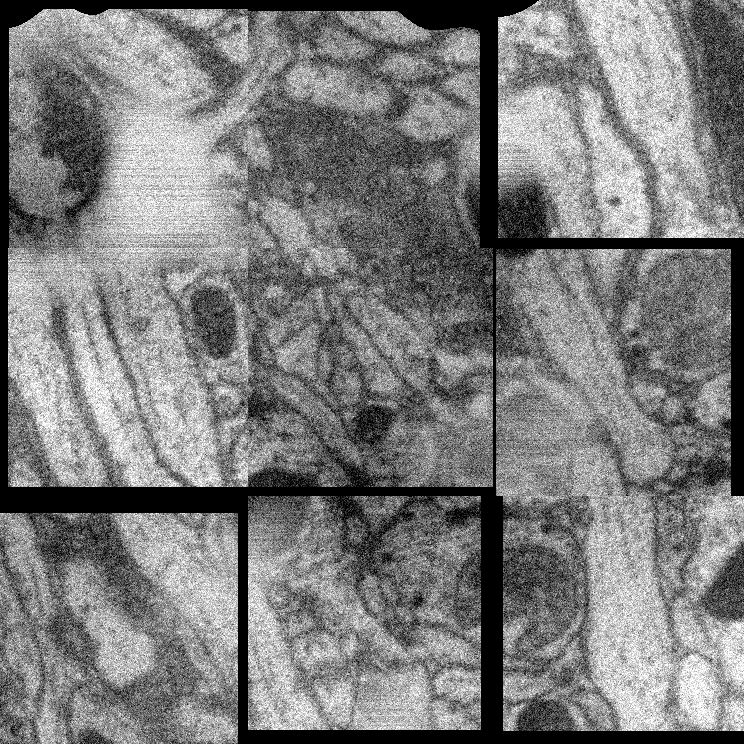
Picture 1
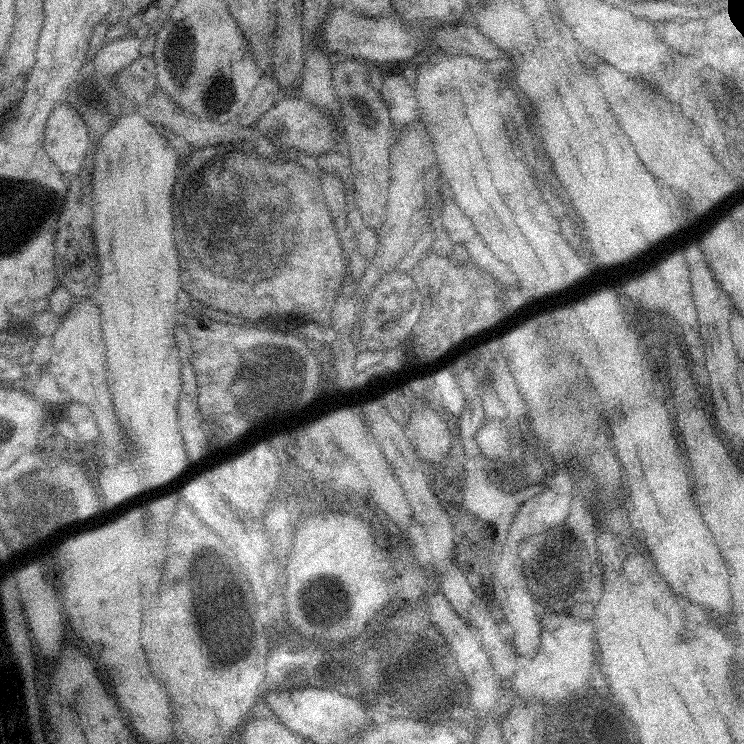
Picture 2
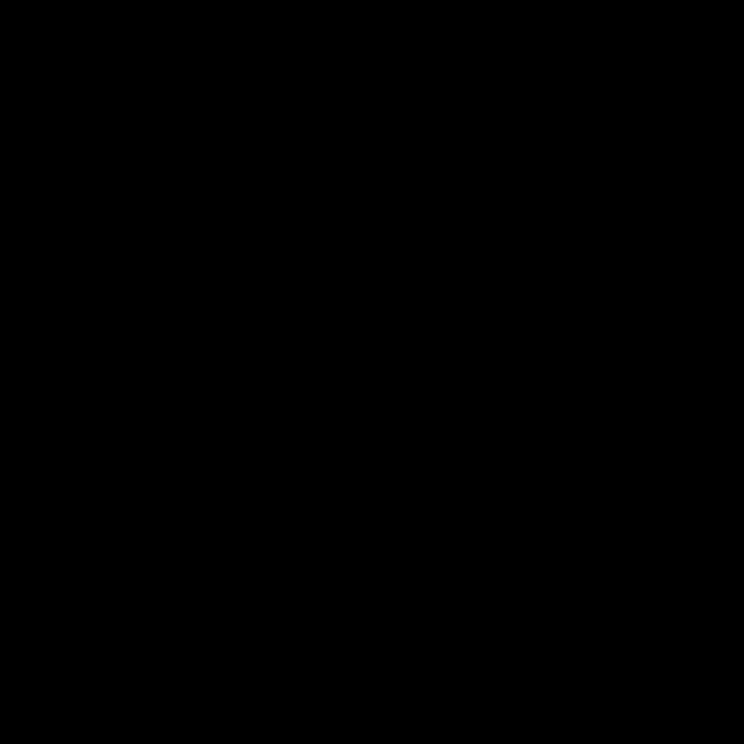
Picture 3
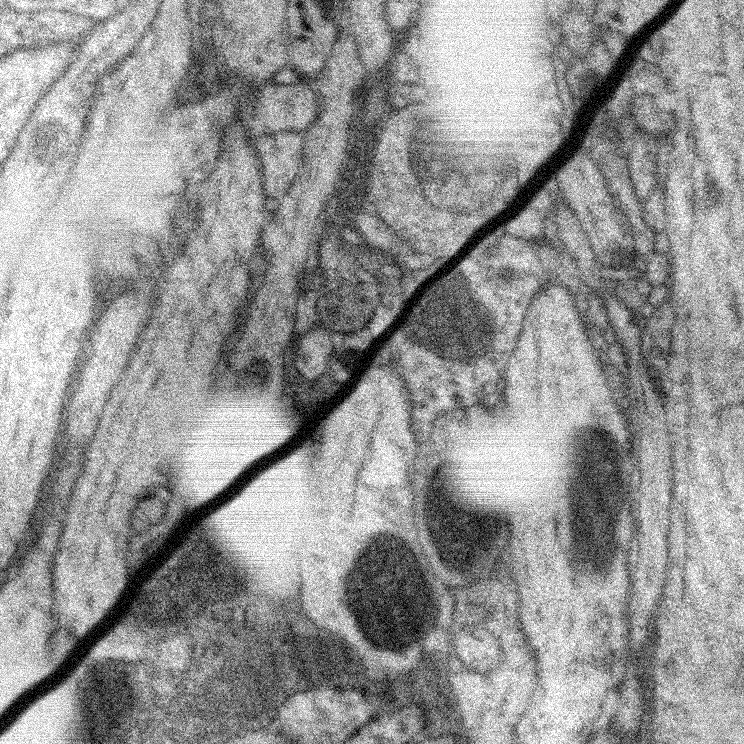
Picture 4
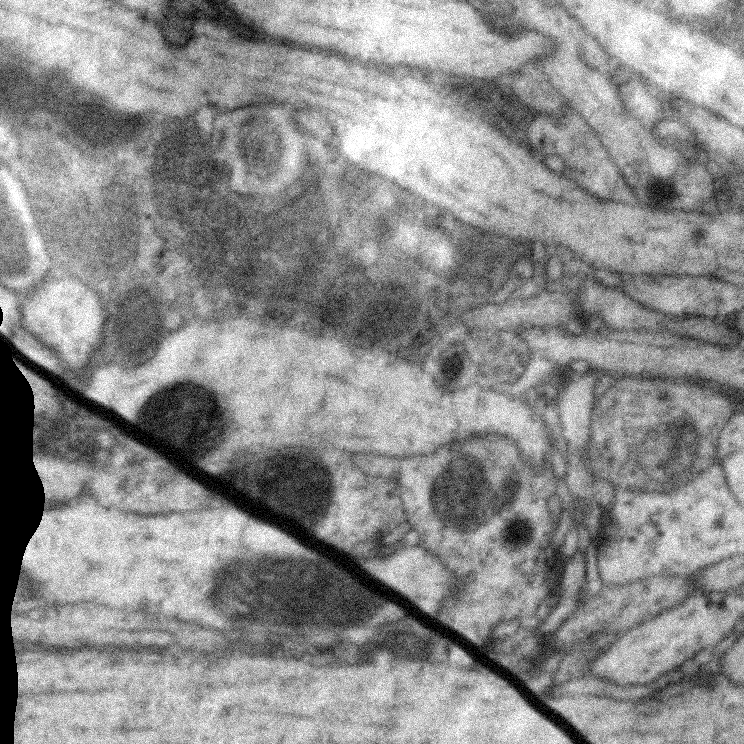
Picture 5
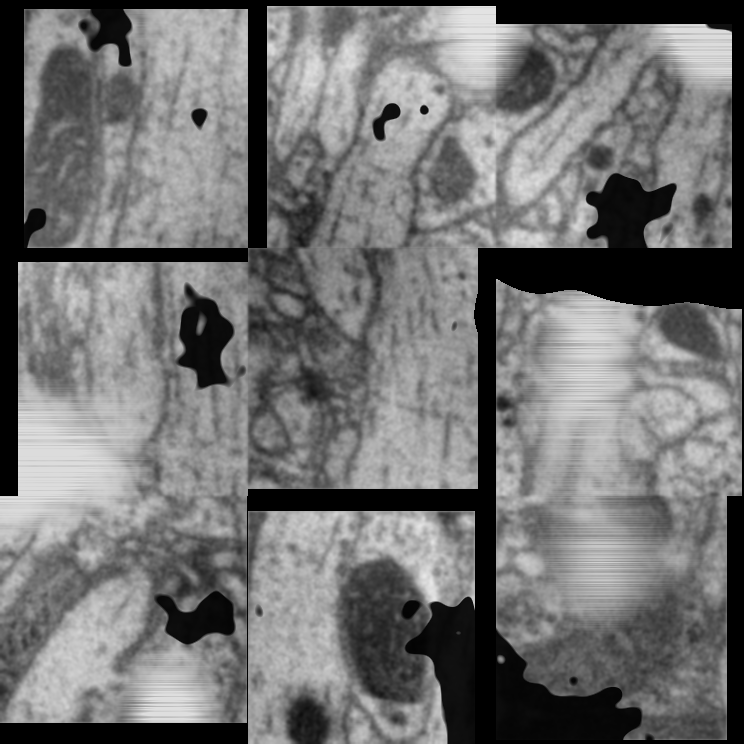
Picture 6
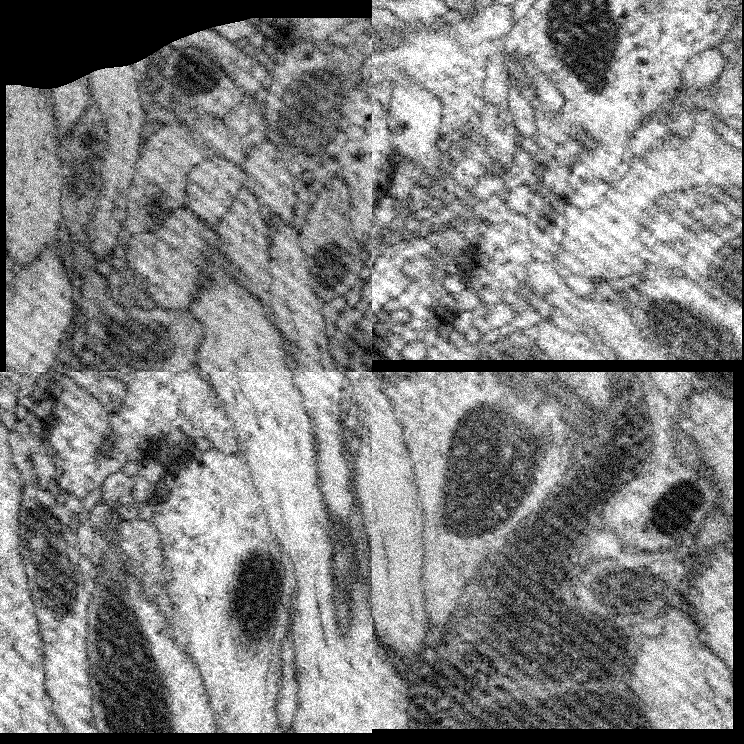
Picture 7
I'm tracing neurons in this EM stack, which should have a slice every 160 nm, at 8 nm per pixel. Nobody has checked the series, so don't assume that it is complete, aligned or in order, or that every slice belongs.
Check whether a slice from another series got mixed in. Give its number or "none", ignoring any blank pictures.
none

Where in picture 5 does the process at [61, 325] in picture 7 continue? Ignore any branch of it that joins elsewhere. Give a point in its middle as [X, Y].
[665, 641]

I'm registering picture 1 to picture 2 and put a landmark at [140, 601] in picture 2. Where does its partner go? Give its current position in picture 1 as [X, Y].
[587, 182]

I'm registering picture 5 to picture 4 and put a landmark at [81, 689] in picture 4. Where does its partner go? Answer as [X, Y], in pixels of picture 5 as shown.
[103, 112]

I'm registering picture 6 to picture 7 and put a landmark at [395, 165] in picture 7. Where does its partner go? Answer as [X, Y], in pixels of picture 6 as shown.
[711, 202]

